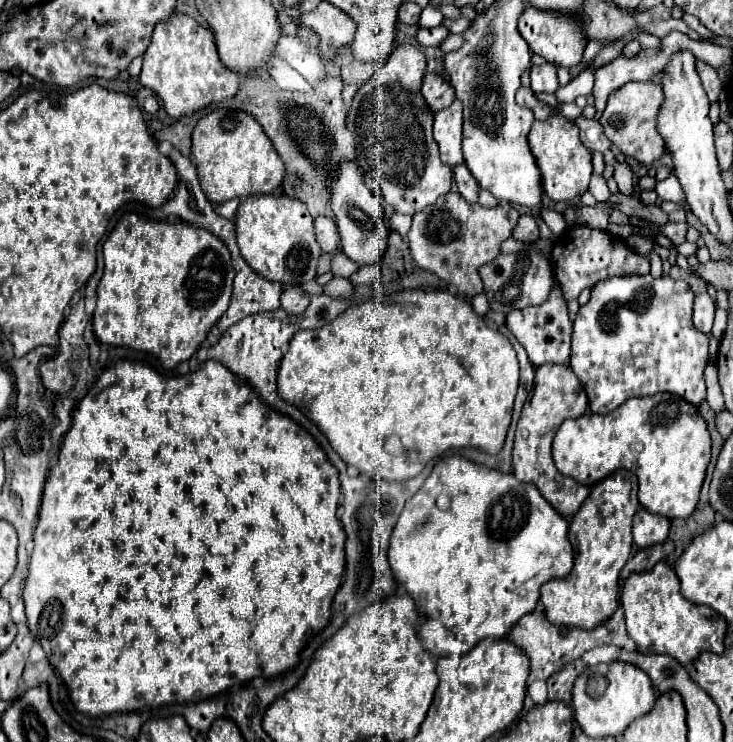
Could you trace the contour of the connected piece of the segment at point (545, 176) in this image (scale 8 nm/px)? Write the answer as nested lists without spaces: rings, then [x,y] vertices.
[[[553,115],[547,121],[535,121],[529,131],[529,147],[541,173],[543,191],[553,201],[569,201],[589,189],[589,179],[593,173],[591,151],[581,143],[579,129],[573,121],[561,115]]]

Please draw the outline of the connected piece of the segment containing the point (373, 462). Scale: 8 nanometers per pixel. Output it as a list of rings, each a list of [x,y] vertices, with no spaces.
[[[404,290],[393,295],[374,294],[368,300],[359,302],[359,305],[351,305],[333,323],[323,325],[321,329],[311,329],[311,331],[307,329],[307,331],[295,333],[277,375],[279,397],[295,407],[305,409],[309,413],[309,419],[319,427],[319,431],[327,435],[333,449],[341,455],[341,459],[347,465],[357,467],[361,473],[369,477],[385,479],[385,481],[407,481],[419,475],[431,459],[439,457],[448,449],[475,447],[491,455],[499,453],[511,423],[511,411],[513,411],[517,387],[519,387],[519,363],[509,339],[503,337],[497,329],[489,327],[487,321],[473,311],[471,303],[455,297],[449,291]]]

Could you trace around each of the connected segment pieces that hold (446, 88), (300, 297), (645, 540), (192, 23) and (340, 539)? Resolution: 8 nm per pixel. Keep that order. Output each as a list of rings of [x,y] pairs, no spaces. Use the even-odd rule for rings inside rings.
[[[427,73],[423,79],[423,89],[421,89],[427,105],[433,111],[441,111],[445,107],[449,107],[455,99],[455,91],[451,87],[449,81],[445,81],[441,75],[437,73]]]
[[[285,287],[281,295],[281,309],[289,315],[301,315],[309,307],[309,295],[301,287]]]
[[[639,509],[633,517],[633,541],[639,547],[651,547],[655,543],[663,543],[669,535],[671,521],[663,515],[649,513],[647,509]]]
[[[173,11],[167,21],[157,23],[151,45],[147,47],[147,51],[143,55],[143,69],[141,69],[139,79],[141,79],[141,85],[153,89],[155,95],[163,101],[163,107],[169,117],[191,115],[211,103],[231,99],[239,89],[239,75],[231,69],[227,69],[217,57],[213,31],[201,27],[193,17],[189,17],[185,13],[177,13],[177,11]]]
[[[119,361],[79,401],[79,409],[73,413],[73,425],[61,445],[59,461],[51,469],[43,489],[35,547],[23,589],[29,631],[59,671],[77,709],[127,709],[127,713],[137,713],[143,707],[169,705],[175,701],[175,693],[183,691],[181,683],[189,675],[189,669],[191,703],[205,701],[255,677],[271,679],[287,673],[299,663],[305,639],[327,627],[333,597],[341,585],[347,535],[337,519],[337,499],[337,469],[319,443],[291,417],[273,411],[259,397],[253,397],[253,389],[237,381],[221,363],[207,361],[195,373],[167,379],[153,367]]]

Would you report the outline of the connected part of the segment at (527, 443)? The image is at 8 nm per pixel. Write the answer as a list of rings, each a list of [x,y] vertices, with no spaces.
[[[547,363],[537,367],[533,391],[523,405],[521,419],[515,431],[515,447],[513,447],[513,475],[519,481],[527,481],[537,485],[543,497],[563,515],[567,521],[579,511],[583,501],[589,495],[589,487],[579,485],[577,481],[563,477],[551,459],[551,443],[559,429],[559,425],[569,417],[581,417],[587,413],[587,393],[581,381],[575,377],[569,365],[555,365]]]

